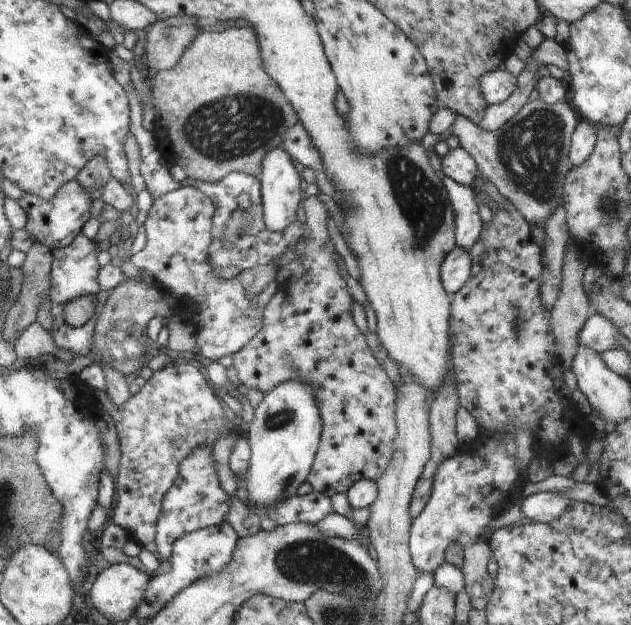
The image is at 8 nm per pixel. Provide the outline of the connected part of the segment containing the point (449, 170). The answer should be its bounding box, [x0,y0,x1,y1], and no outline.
[441,146,479,186]

